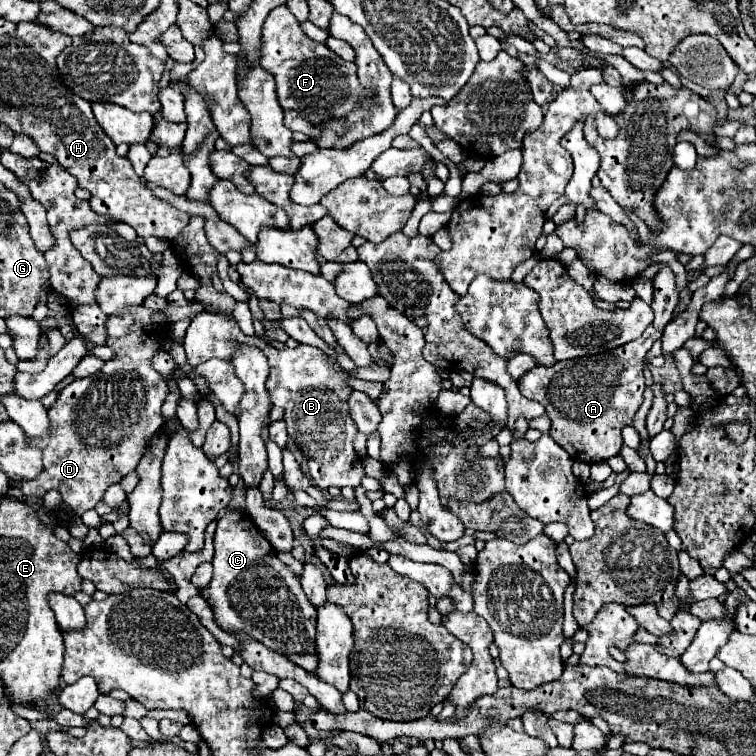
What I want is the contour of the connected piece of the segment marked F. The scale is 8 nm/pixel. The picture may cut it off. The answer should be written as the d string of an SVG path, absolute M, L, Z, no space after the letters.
M286 5L276 7L266 17L262 27L262 57L260 63L276 79L278 103L284 111L296 111L306 117L312 125L322 125L328 119L344 117L346 113L358 109L366 101L368 93L356 77L356 65L342 61L332 49L324 43L312 41L294 21L294 15Z

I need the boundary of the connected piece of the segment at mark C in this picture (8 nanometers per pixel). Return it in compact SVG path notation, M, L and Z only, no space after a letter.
M232 511L218 519L212 565L212 581L200 589L200 597L212 607L216 625L226 633L254 637L302 669L316 673L316 607L310 605L306 593L302 593L300 577L276 557L274 547L258 533L246 513Z

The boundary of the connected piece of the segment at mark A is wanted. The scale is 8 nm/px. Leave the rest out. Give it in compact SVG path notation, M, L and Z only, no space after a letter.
M668 263L656 265L660 267L654 277L652 309L656 311L656 317L638 339L620 345L610 353L558 361L552 367L536 365L518 379L522 395L544 405L552 421L550 435L554 437L554 441L564 447L576 461L600 463L618 455L622 447L620 431L634 419L634 413L642 405L642 393L646 389L642 367L646 363L646 353L652 343L662 337L662 331L670 323L672 313L678 305L678 287L674 271Z

